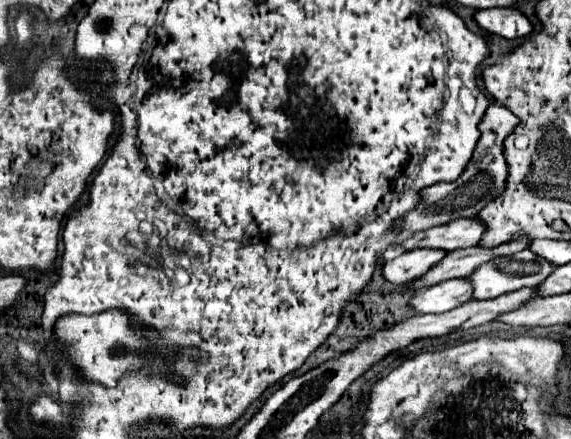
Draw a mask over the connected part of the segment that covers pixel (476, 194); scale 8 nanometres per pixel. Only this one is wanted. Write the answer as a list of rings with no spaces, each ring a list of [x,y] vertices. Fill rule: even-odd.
[[[492,102],[484,114],[484,120],[480,122],[482,138],[474,150],[474,156],[472,156],[468,168],[462,172],[462,176],[454,182],[438,182],[438,184],[422,190],[420,192],[422,204],[416,210],[408,212],[402,220],[398,220],[396,226],[402,230],[408,230],[408,232],[418,232],[418,230],[446,224],[454,218],[476,216],[490,200],[494,200],[494,196],[498,196],[498,192],[506,190],[510,166],[506,164],[504,140],[506,140],[506,136],[510,136],[510,132],[514,132],[516,124],[518,124],[518,118],[508,108],[504,108],[498,102]]]

